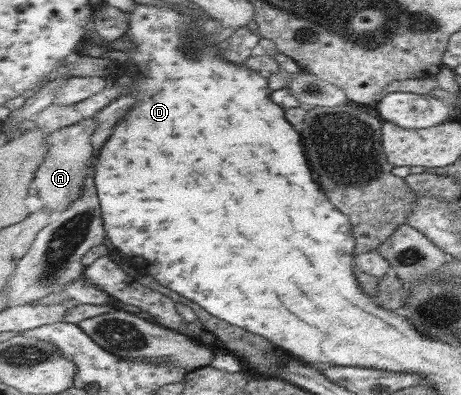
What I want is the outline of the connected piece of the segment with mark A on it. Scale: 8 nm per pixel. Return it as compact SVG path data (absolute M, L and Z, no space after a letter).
M93 116L58 129L48 137L50 153L46 156L46 161L39 166L34 179L39 197L44 203L42 209L45 211L51 211L55 216L59 212L69 209L77 198L83 197L85 191L83 181L85 181L85 177L91 176L93 173L93 168L91 168L93 165L92 135L96 131L97 121Z

